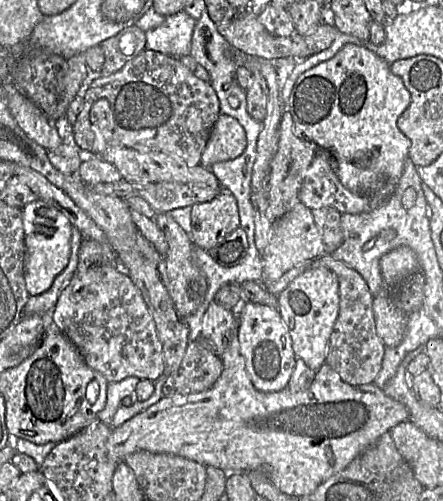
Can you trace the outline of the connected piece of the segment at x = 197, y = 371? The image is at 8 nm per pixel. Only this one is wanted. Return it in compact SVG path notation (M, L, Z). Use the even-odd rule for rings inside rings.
M199 340L189 341L180 367L169 375L163 395L194 394L211 388L223 370L221 358L204 347Z

